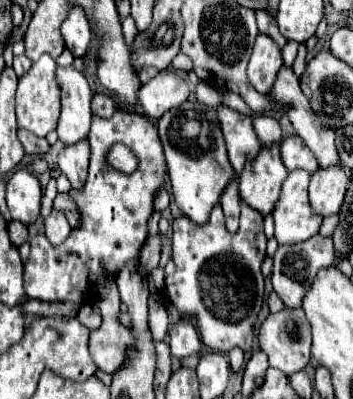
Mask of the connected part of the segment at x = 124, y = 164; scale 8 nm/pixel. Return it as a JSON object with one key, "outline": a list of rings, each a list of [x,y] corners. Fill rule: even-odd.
{"outline":[[[117,144],[107,152],[107,166],[119,172],[133,172],[137,168],[137,158],[127,146]]]}

